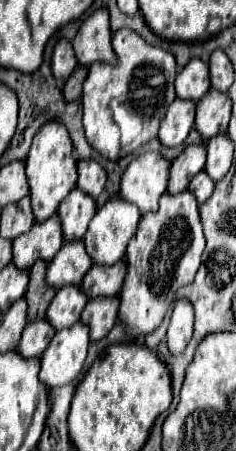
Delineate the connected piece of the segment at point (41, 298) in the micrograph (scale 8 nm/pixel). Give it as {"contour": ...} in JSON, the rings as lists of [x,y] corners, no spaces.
{"contour":[[[37,260],[33,264],[33,268],[29,270],[29,286],[27,286],[27,294],[25,294],[25,300],[27,300],[27,316],[29,316],[29,322],[33,320],[41,320],[45,318],[45,312],[55,296],[55,288],[47,286],[45,282],[45,272],[47,272],[47,264],[43,260]]]}

